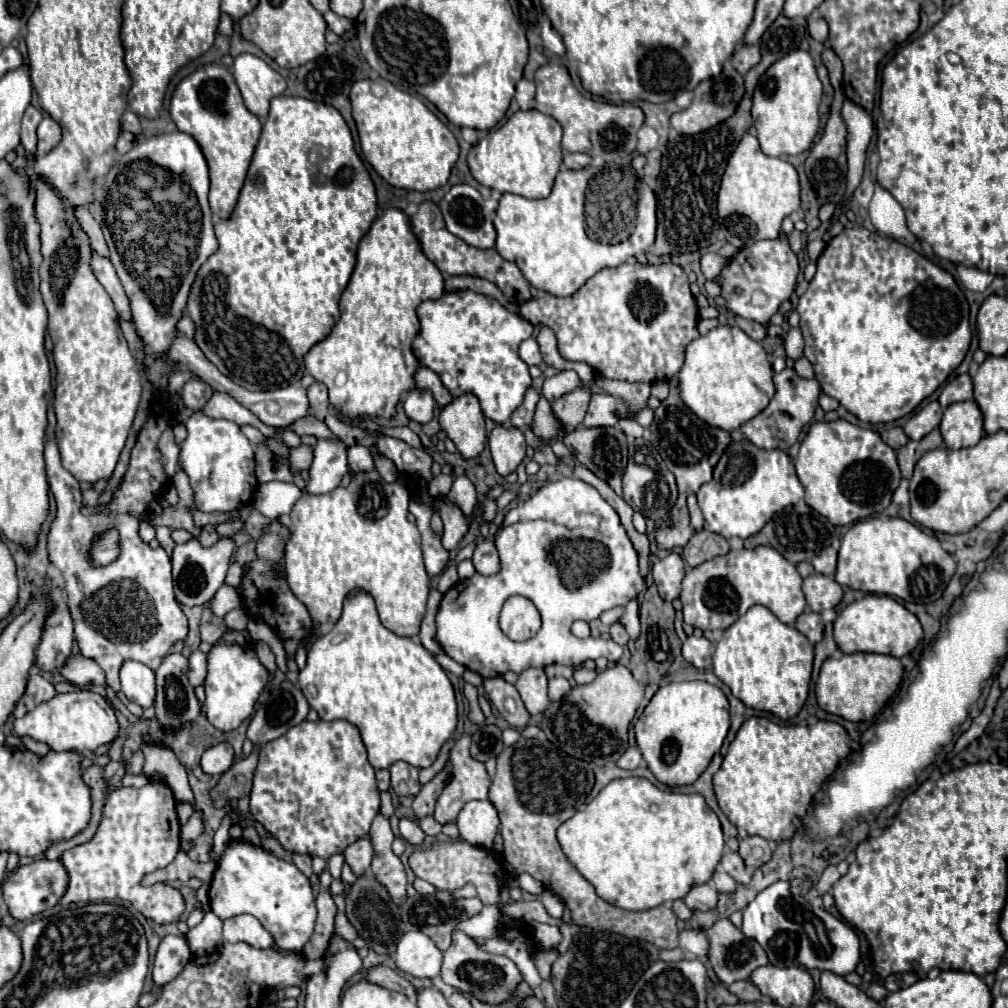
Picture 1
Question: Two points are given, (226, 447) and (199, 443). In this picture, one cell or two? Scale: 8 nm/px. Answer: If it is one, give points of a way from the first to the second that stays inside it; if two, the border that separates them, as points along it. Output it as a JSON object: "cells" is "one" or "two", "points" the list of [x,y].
{"cells":"one","points":[[212,447]]}

